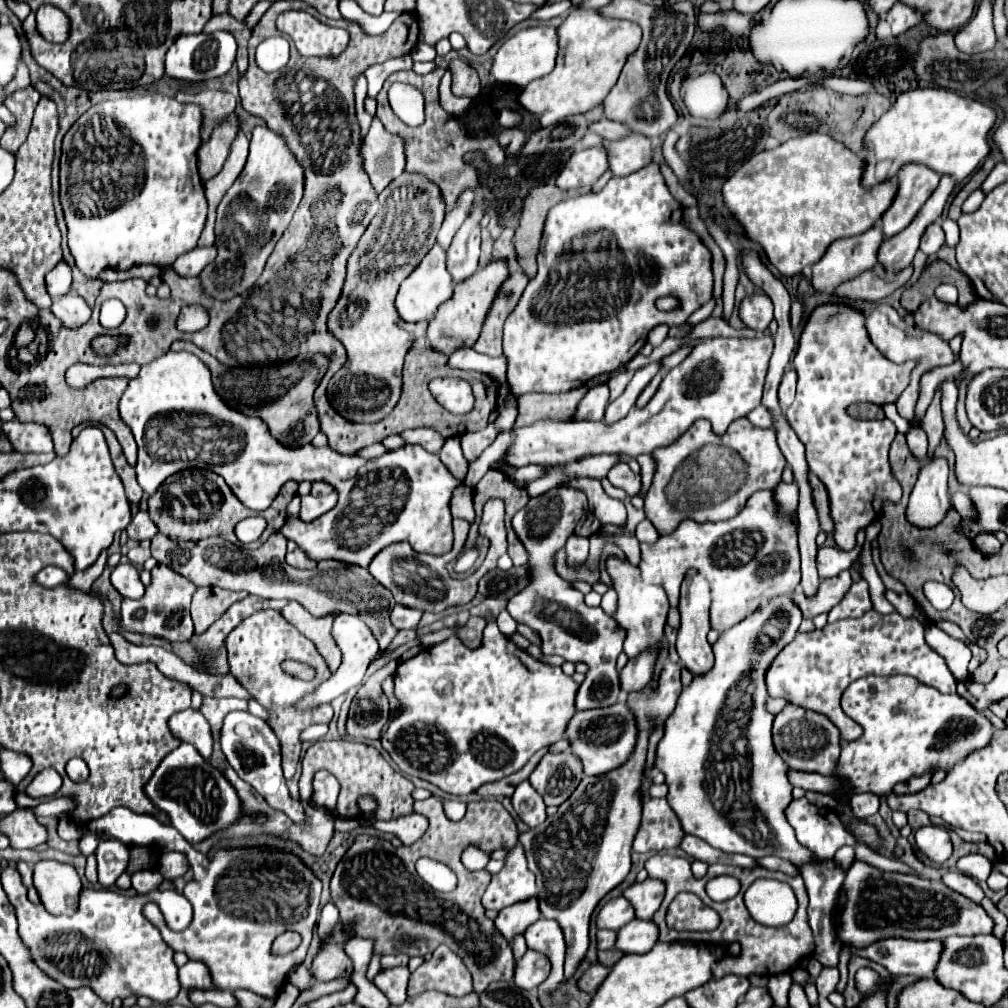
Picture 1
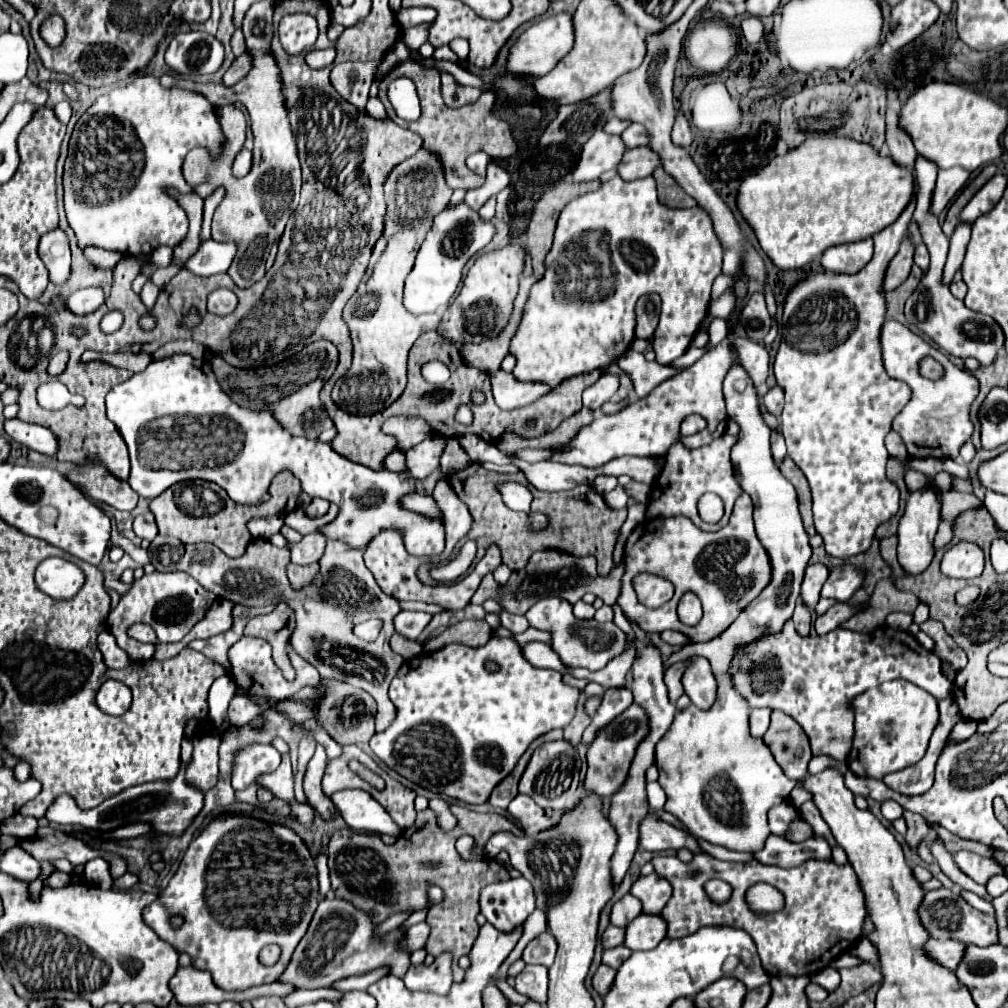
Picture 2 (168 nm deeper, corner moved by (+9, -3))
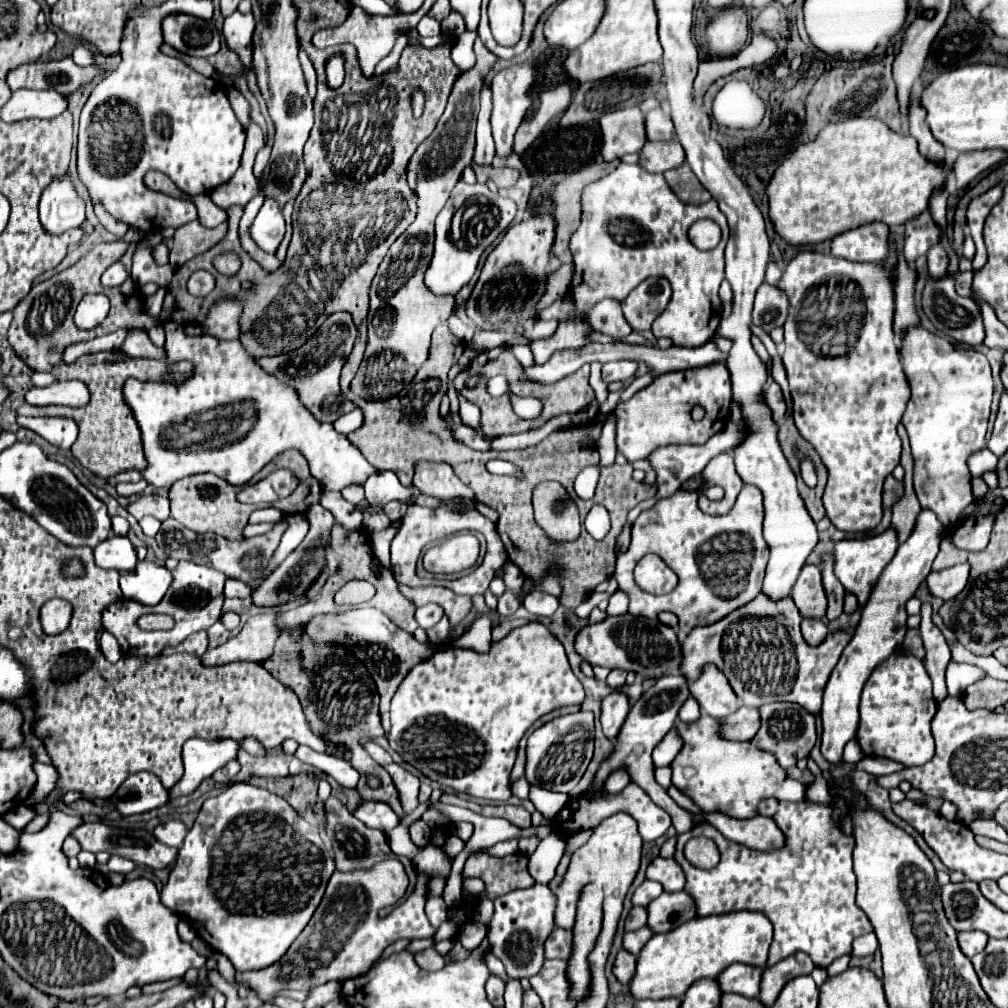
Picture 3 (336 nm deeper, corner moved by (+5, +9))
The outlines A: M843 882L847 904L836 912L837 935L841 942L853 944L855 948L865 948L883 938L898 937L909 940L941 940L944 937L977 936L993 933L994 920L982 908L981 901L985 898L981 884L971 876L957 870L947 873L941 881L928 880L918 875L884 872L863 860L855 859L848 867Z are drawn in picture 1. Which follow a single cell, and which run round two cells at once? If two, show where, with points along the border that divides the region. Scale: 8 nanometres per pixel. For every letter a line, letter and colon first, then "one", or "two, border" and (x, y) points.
A: two, border (941, 881), (955, 891), (980, 903)

